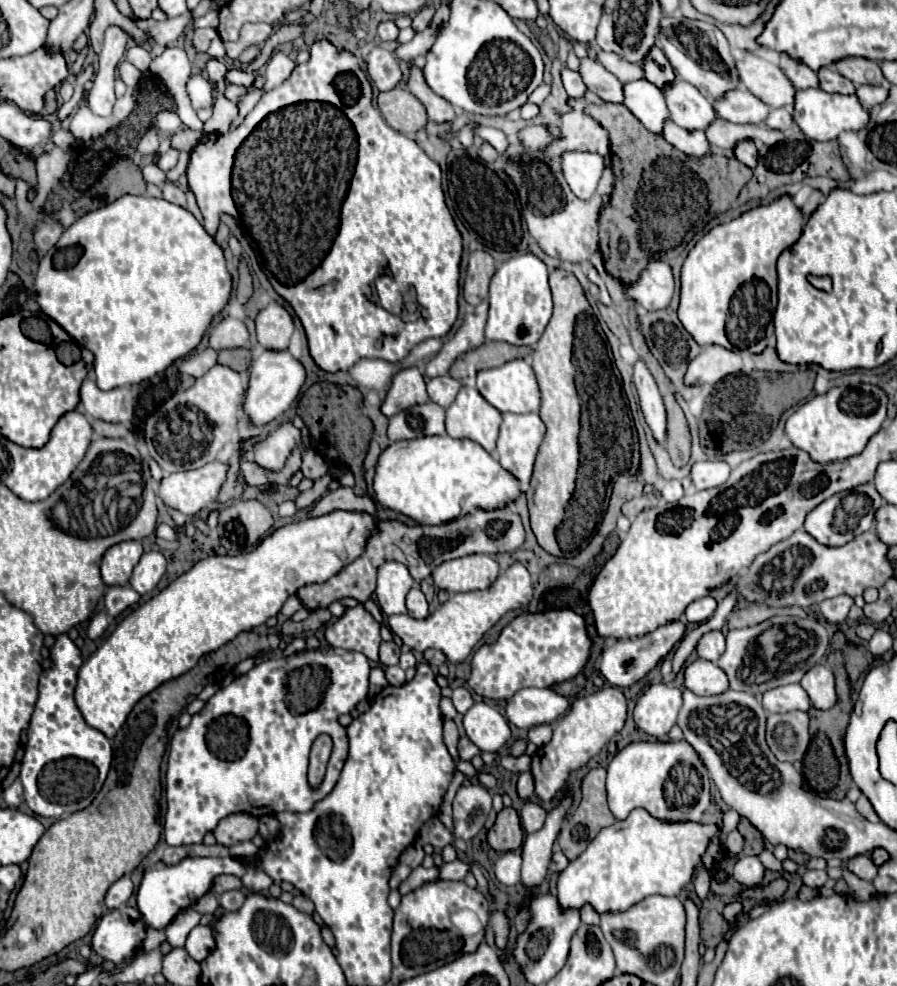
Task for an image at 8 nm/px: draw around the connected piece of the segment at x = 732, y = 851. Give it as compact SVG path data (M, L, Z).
M734 830L734 832L730 832L730 834L728 834L726 850L728 850L728 854L730 854L730 856L740 854L740 842L742 842L742 836L740 836L740 832L738 832L738 830Z

